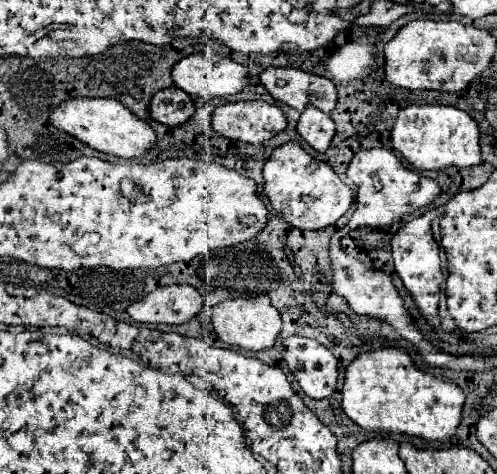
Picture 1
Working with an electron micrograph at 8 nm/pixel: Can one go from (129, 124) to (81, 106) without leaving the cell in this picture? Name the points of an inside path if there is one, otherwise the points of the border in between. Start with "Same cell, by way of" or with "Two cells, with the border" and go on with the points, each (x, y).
Same cell, by way of (123, 126)

